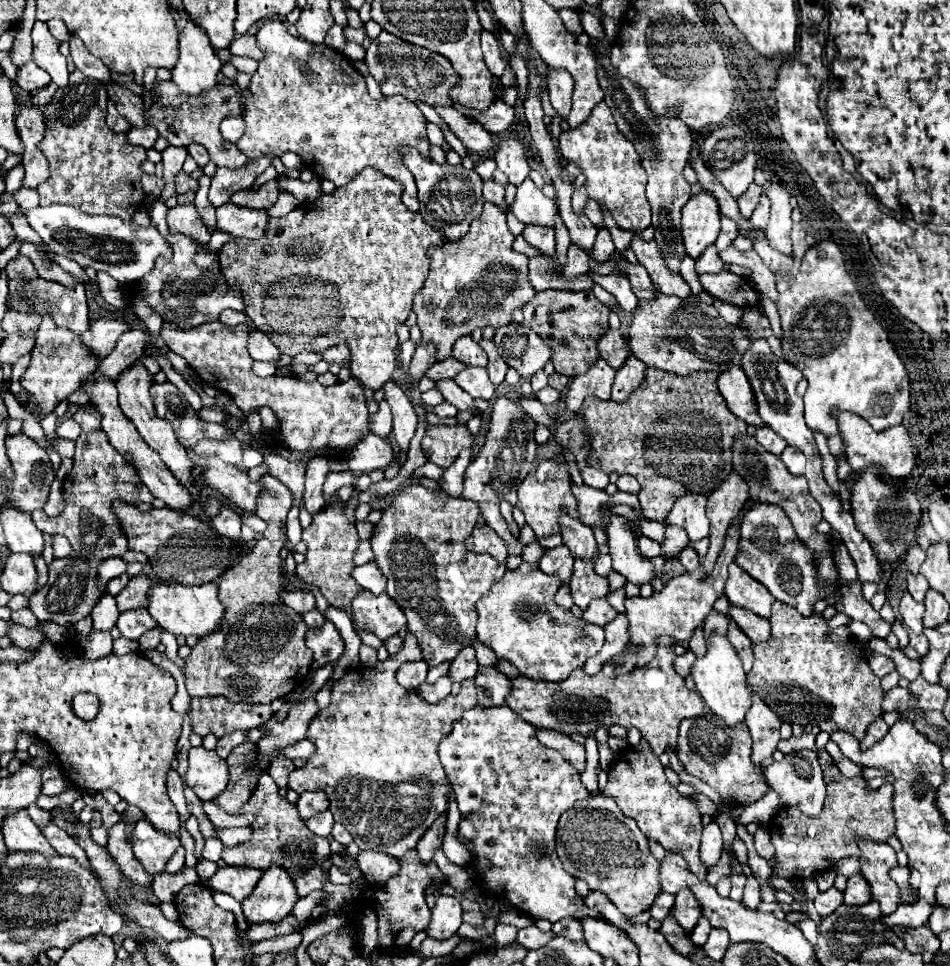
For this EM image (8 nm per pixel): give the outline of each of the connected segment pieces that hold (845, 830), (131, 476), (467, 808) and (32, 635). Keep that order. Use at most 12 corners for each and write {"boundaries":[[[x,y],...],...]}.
{"boundaries":[[[818,749],[826,799],[772,823],[780,877],[806,879],[894,835],[892,785],[848,779]],[[104,431],[76,439],[64,513],[32,513],[66,535],[28,607],[64,627],[104,595],[98,565],[128,551],[114,499],[151,503]],[[508,705],[440,743],[488,859],[478,887],[550,923],[590,915],[554,849],[590,793]],[[10,621],[8,637],[16,647],[34,651],[48,641],[40,627],[26,629]]]}

